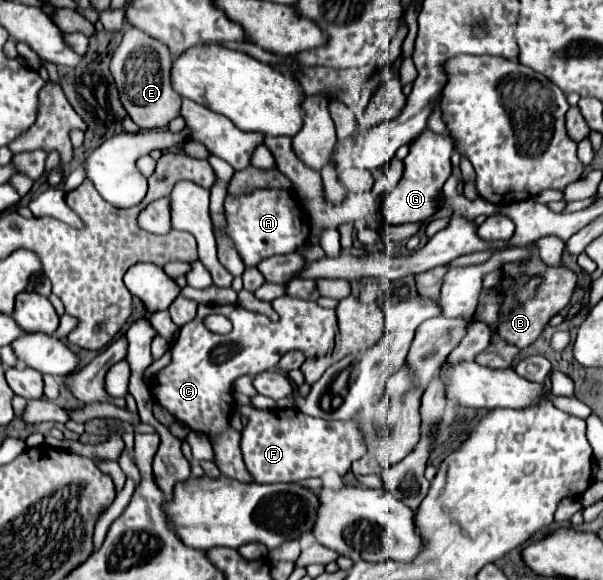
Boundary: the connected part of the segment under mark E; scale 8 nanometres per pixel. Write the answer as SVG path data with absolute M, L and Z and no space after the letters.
M126 27L124 39L112 57L110 69L128 115L140 125L140 129L162 129L180 115L182 97L172 89L172 61L174 57L164 43L136 27Z

